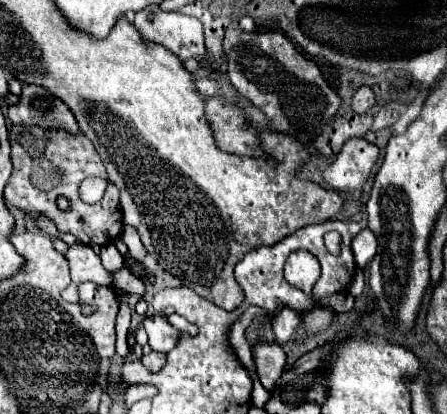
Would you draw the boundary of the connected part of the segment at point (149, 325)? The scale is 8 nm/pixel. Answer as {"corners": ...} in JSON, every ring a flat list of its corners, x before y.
{"corners":[[151,315,151,317,145,317,143,321,143,327,149,335,149,345,153,351,159,351,159,353,169,353,177,341,179,341,179,331,167,321,165,315]]}

